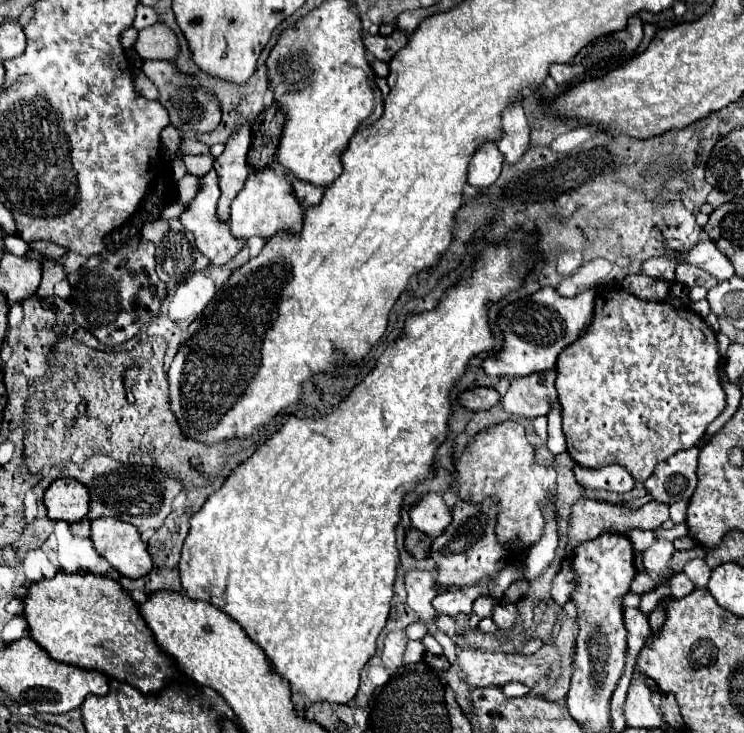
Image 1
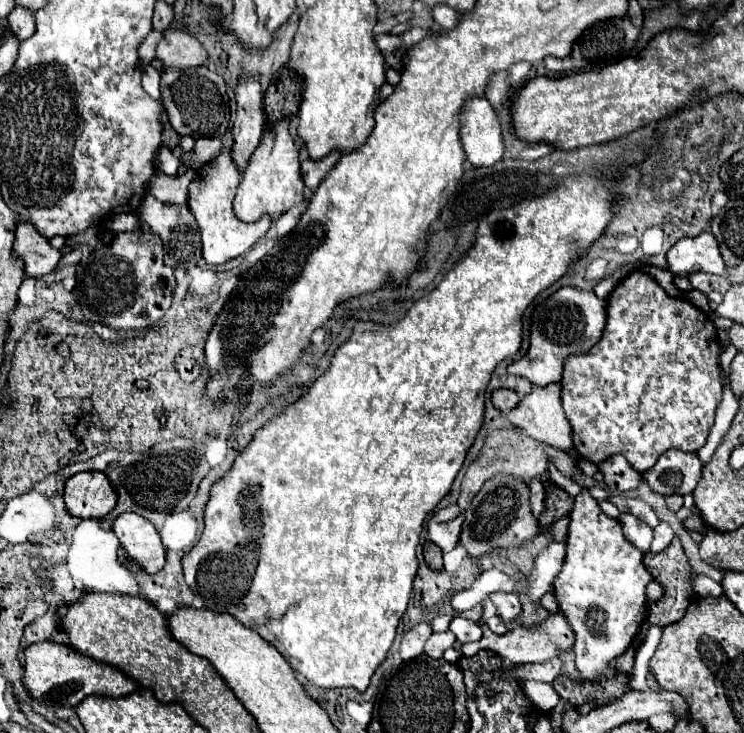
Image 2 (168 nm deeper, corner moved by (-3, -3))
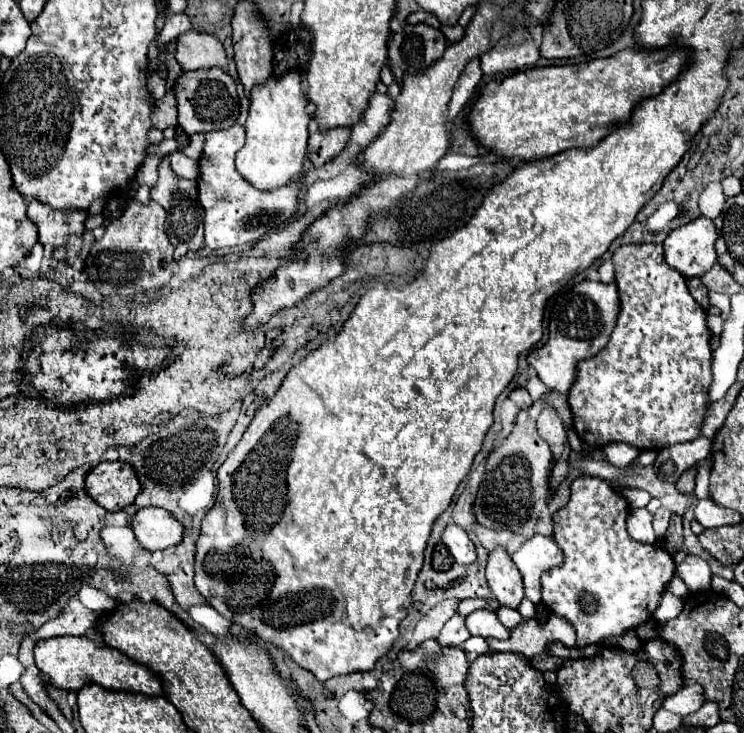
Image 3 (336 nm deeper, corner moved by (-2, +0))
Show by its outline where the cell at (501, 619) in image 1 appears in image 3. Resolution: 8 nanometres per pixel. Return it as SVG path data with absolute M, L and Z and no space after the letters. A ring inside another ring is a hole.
M497 548L489 554L487 564L487 582L501 606L517 610L523 596L523 580L515 564L511 562L509 554L503 548Z

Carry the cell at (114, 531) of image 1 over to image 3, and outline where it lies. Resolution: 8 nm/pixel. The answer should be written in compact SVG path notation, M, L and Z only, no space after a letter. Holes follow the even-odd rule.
M141 508L129 522L139 546L147 552L165 550L181 542L183 526L163 508Z

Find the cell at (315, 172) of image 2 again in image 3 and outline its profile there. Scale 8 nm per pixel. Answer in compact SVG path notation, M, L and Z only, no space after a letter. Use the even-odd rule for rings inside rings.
M333 128L327 132L315 132L309 136L307 156L315 168L325 166L331 158L335 158L347 144L351 130L349 128Z

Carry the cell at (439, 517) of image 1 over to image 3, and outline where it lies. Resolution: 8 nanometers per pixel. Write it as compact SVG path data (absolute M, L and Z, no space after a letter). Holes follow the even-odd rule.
M449 524L443 530L441 542L447 546L447 550L451 552L451 556L455 558L457 564L471 564L475 560L475 546L469 540L467 532L463 528L459 528L457 524Z

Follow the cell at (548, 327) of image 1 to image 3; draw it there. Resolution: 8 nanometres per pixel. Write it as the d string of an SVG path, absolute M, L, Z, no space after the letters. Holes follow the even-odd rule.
M583 280L571 286L569 290L557 296L555 306L551 310L551 318L549 318L549 328L547 328L549 338L541 348L529 352L527 364L535 368L537 376L547 388L567 394L575 378L577 362L583 358L595 356L607 344L609 334L613 332L617 314L619 314L619 294L615 284Z

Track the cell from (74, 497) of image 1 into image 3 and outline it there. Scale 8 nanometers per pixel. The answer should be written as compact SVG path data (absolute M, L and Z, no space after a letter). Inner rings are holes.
M101 462L85 478L85 490L105 510L123 510L133 504L139 482L125 462Z

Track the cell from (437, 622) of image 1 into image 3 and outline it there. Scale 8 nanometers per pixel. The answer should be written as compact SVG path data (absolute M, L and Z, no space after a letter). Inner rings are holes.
M475 610L465 618L465 628L471 636L481 638L509 638L509 630L497 620L497 616L491 610Z

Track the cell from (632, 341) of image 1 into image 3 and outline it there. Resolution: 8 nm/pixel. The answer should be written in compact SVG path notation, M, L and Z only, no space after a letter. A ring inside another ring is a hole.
M627 244L613 254L615 284L621 310L607 346L577 366L577 376L569 388L567 402L573 414L573 428L579 438L593 448L611 442L625 442L637 450L663 450L673 444L691 442L701 436L701 426L709 418L713 400L709 398L711 374L711 332L705 310L691 298L685 278L665 266L661 244Z

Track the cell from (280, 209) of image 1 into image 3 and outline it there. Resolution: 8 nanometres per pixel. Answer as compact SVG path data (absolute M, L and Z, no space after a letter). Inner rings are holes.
M299 70L287 72L283 78L269 78L265 86L257 86L251 96L247 118L247 142L237 152L237 172L257 190L275 190L295 182L307 160L307 124L311 116L305 112L307 98L303 96L303 78Z

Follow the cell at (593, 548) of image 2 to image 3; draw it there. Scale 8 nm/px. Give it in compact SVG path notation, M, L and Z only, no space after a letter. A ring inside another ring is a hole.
M579 476L571 484L569 502L555 514L553 538L565 554L565 562L559 568L553 568L541 576L543 586L543 604L557 616L569 620L577 632L577 648L585 648L595 642L605 642L609 638L621 636L629 630L635 630L639 624L647 622L667 582L675 574L673 556L657 544L641 544L629 538L625 530L627 502L603 480Z

